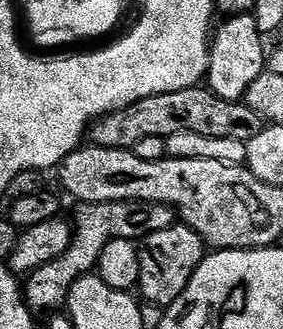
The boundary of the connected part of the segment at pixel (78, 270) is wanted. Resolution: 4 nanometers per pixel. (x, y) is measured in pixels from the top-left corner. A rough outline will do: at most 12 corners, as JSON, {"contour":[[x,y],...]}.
{"contour":[[79,203],[69,249],[26,276],[32,312],[58,312],[109,241],[177,223],[160,203]]}

